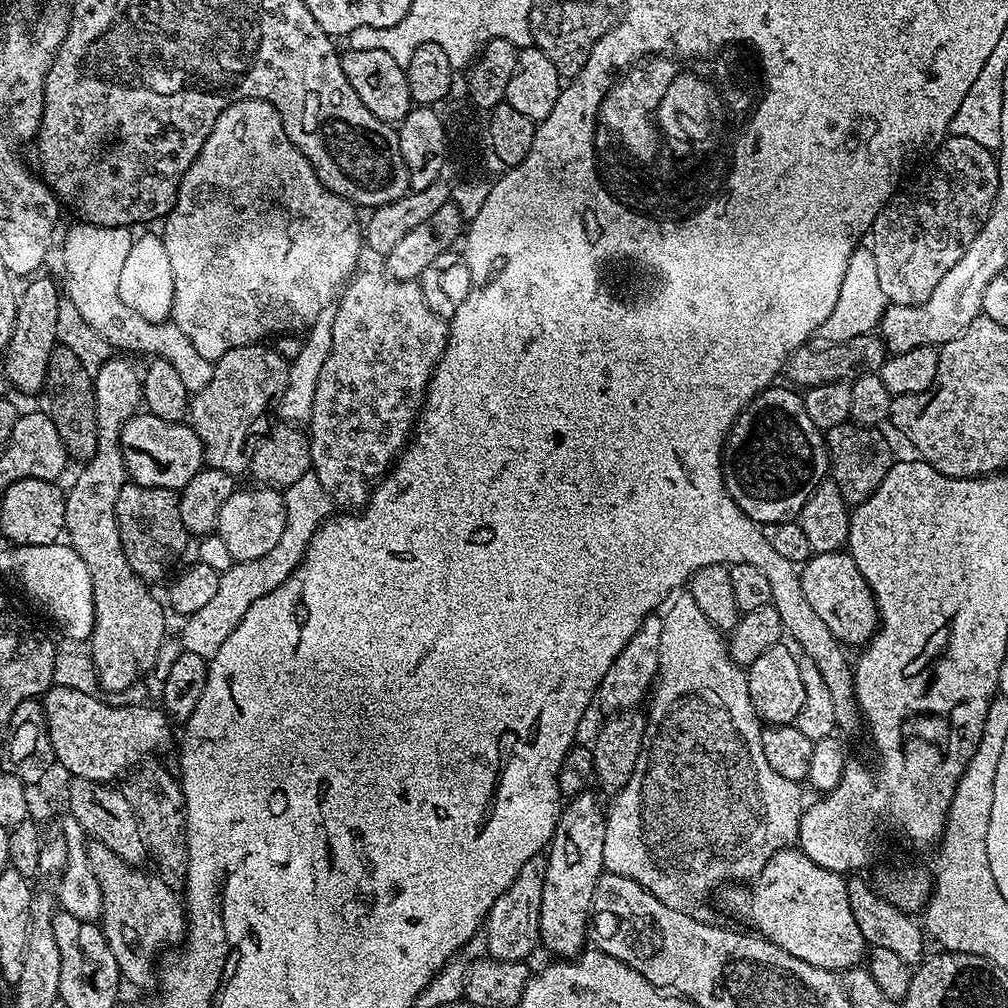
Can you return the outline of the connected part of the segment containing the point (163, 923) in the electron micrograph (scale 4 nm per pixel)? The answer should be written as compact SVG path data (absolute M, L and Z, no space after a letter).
M89 839L86 847L90 870L94 870L94 878L98 878L98 886L102 886L102 914L99 923L102 925L106 942L110 946L110 954L114 954L114 962L118 962L121 977L127 983L129 980L136 988L148 988L151 984L153 987L158 980L156 955L167 944L179 945L186 935L186 908L181 904L181 897L175 887L172 889L168 885L171 883L163 875L155 871L143 872L145 870L143 867L128 864L122 858L118 858L114 850L102 846L102 842Z

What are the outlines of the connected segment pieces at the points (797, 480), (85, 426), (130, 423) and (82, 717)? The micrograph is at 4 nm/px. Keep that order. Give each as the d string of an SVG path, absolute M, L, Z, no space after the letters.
M773 386L758 393L733 422L724 441L722 467L728 497L761 526L796 520L806 498L830 472L825 433L810 422L803 395L788 388Z
M57 346L50 354L47 396L46 411L58 429L62 446L66 446L69 461L77 460L80 466L87 464L98 450L96 382L93 373L80 365L74 350Z
M147 410L137 411L124 424L120 434L121 447L125 449L125 464L128 475L133 483L142 486L154 486L155 488L170 488L179 490L184 488L190 480L204 466L204 447L191 423L188 422L166 422L158 418L153 412Z
M53 686L44 693L42 697L42 703L44 706L44 713L46 714L46 722L48 723L48 733L50 734L50 742L52 743L52 754L57 765L60 764L69 773L69 777L75 778L81 776L82 778L90 778L91 780L102 780L105 782L115 781L115 776L123 777L125 773L136 767L145 758L151 757L152 752L160 752L168 743L172 740L172 727L174 727L173 721L170 719L167 712L163 707L156 706L156 708L143 708L140 704L128 704L125 708L111 708L104 700L99 700L99 695L91 692L83 692L82 690L70 690L69 688L61 688L59 686Z

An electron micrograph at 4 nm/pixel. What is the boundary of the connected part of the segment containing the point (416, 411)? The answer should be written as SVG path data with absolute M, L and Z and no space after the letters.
M380 270L362 272L351 279L335 307L332 345L326 366L318 374L310 421L311 471L328 491L333 505L341 504L344 510L356 510L367 504L374 485L404 451L424 407L424 395L436 363L448 345L449 321L426 306L416 280L396 280Z

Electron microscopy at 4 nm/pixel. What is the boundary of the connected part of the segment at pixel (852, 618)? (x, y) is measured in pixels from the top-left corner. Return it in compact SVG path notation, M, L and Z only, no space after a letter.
M844 550L838 552L818 552L800 568L802 594L806 594L814 614L830 626L837 640L845 646L867 645L876 635L878 613L876 599L872 596L866 578L858 570L854 558Z

